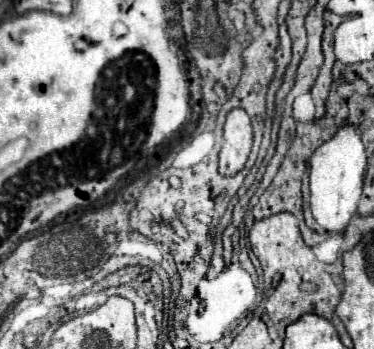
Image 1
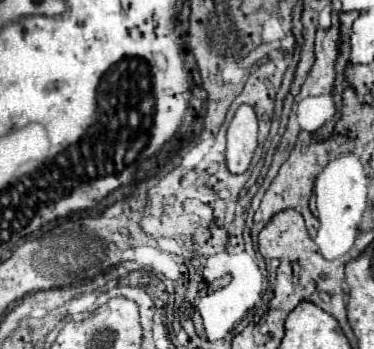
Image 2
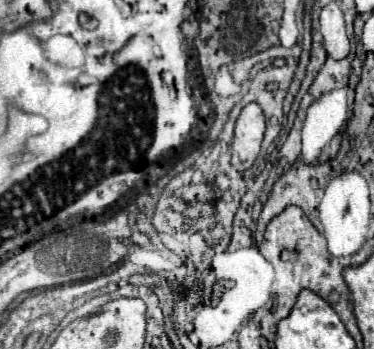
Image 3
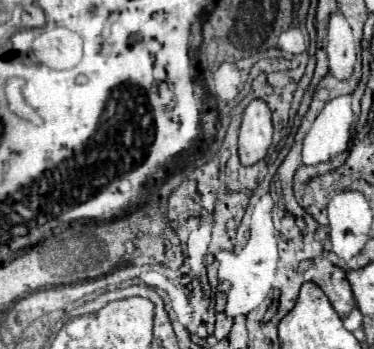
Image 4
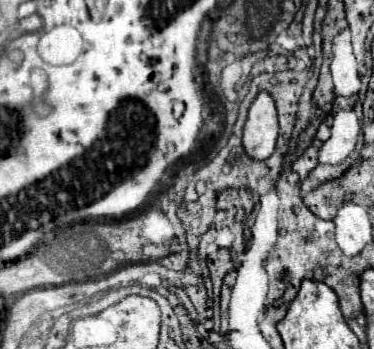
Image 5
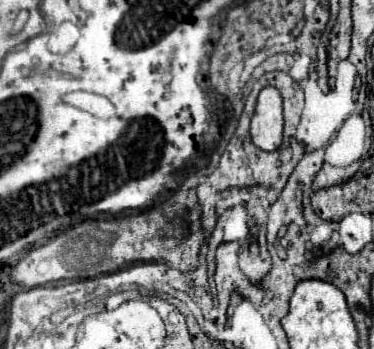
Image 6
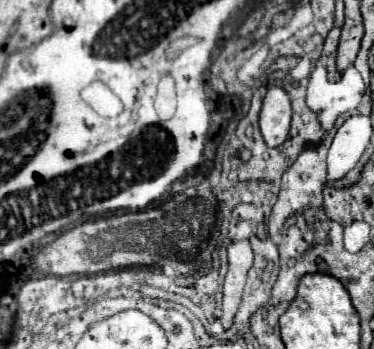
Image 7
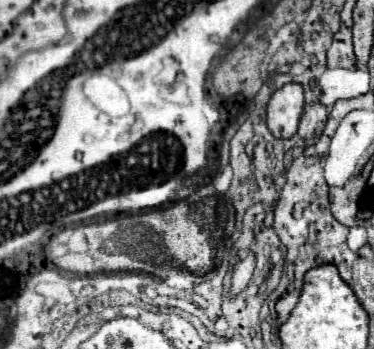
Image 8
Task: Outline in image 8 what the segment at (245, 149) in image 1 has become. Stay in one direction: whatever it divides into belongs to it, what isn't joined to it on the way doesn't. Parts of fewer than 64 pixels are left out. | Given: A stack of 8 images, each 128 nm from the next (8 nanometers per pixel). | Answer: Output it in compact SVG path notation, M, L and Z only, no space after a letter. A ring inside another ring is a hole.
M286 84L278 88L268 100L266 124L272 136L290 138L296 134L300 112L304 108L304 92L300 84Z

